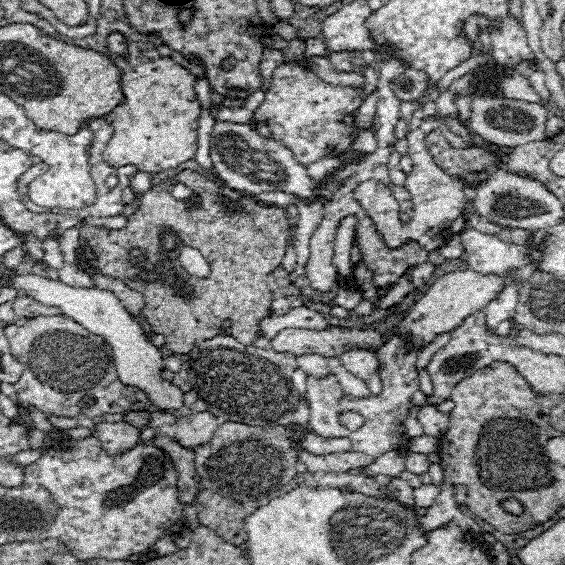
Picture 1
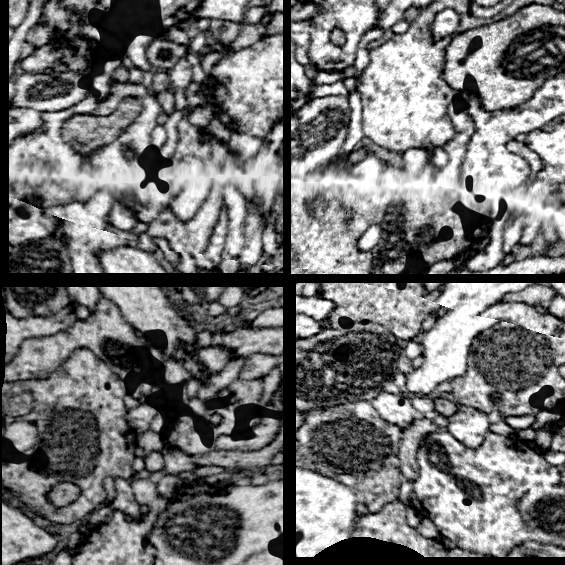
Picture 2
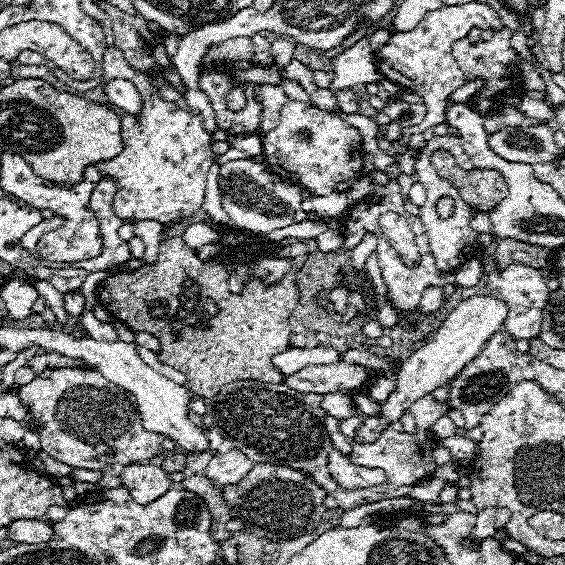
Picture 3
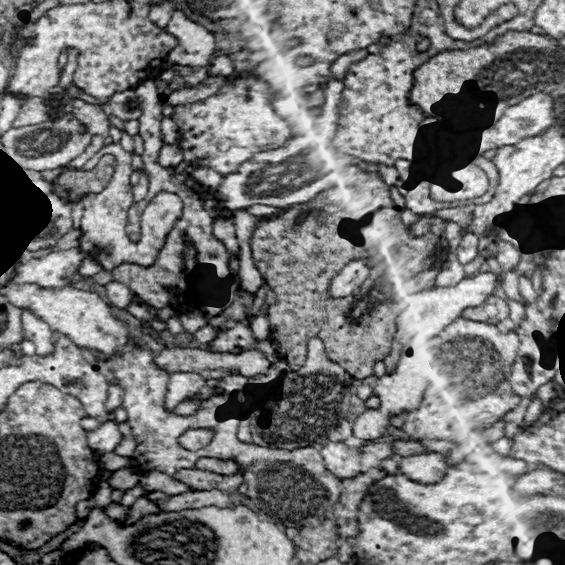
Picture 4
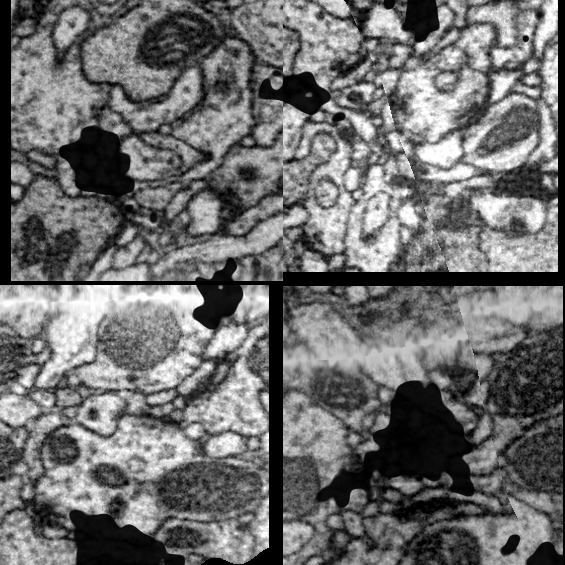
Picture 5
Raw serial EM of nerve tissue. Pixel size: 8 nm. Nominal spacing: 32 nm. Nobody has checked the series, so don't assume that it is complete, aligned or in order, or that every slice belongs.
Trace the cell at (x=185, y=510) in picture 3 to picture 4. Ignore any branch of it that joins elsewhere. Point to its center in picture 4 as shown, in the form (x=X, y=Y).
(x=436, y=536)

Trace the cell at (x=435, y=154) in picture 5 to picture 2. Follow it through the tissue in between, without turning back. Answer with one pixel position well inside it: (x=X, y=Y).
(x=244, y=145)

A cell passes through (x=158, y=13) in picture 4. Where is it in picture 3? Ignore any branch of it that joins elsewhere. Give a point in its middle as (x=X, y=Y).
(x=377, y=39)

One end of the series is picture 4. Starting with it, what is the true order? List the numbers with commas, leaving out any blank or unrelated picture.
4, 1, 2, 3, 5

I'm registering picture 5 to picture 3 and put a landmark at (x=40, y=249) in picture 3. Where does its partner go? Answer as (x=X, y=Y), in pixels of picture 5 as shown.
(x=176, y=164)

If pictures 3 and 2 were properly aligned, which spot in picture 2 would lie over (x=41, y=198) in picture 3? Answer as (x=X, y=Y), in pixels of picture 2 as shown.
(x=526, y=122)

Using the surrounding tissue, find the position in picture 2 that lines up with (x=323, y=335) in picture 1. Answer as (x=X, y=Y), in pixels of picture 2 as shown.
(x=250, y=334)

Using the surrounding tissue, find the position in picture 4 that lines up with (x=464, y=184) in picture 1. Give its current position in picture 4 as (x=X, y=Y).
(x=82, y=203)

